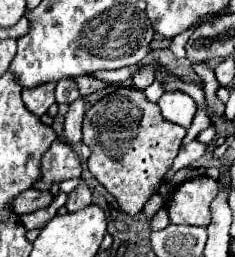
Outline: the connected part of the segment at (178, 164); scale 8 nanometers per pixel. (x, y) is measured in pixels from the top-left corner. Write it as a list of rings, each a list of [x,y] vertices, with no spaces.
[[[194,140],[190,144],[184,146],[184,148],[180,149],[177,157],[174,159],[170,170],[168,170],[166,176],[164,176],[164,178],[162,179],[162,184],[167,182],[174,175],[174,172],[184,167],[188,167],[192,162],[203,156],[207,148],[208,145]]]

